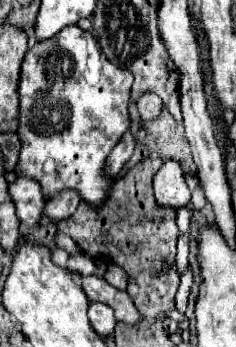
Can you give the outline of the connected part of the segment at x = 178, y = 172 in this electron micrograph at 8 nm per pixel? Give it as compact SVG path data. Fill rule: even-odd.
M164 160L164 166L154 176L154 194L160 206L188 206L190 190L184 182L184 170L176 160Z

